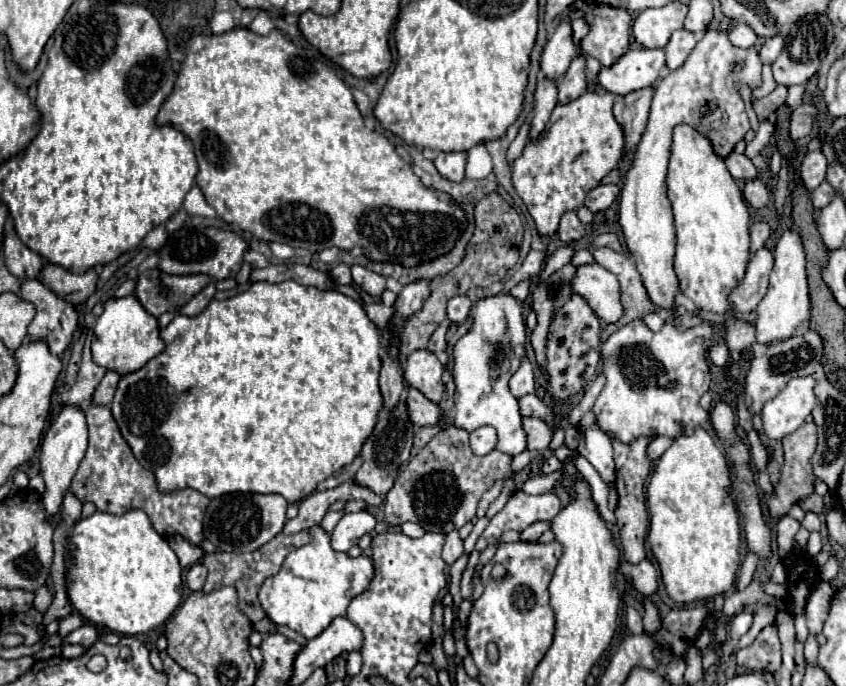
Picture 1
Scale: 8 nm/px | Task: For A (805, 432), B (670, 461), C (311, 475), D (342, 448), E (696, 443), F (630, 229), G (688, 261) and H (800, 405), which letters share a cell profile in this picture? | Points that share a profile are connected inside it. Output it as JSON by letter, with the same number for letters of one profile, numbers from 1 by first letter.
{"A":1,"B":2,"C":3,"D":3,"E":2,"F":4,"G":5,"H":6}

